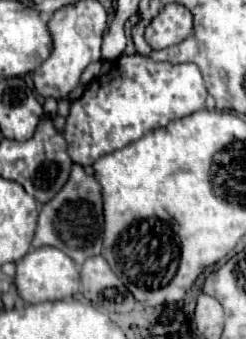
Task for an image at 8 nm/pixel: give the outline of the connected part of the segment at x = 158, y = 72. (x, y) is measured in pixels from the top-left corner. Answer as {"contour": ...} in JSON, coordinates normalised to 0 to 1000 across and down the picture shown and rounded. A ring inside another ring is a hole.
{"contour":[[[484,162],[451,209],[378,233],[346,274],[289,304],[264,369],[280,457],[321,487],[378,487],[427,451],[476,445],[606,386],[679,375],[687,357],[785,339],[833,316],[841,263],[785,186],[654,186],[589,162]]]}

